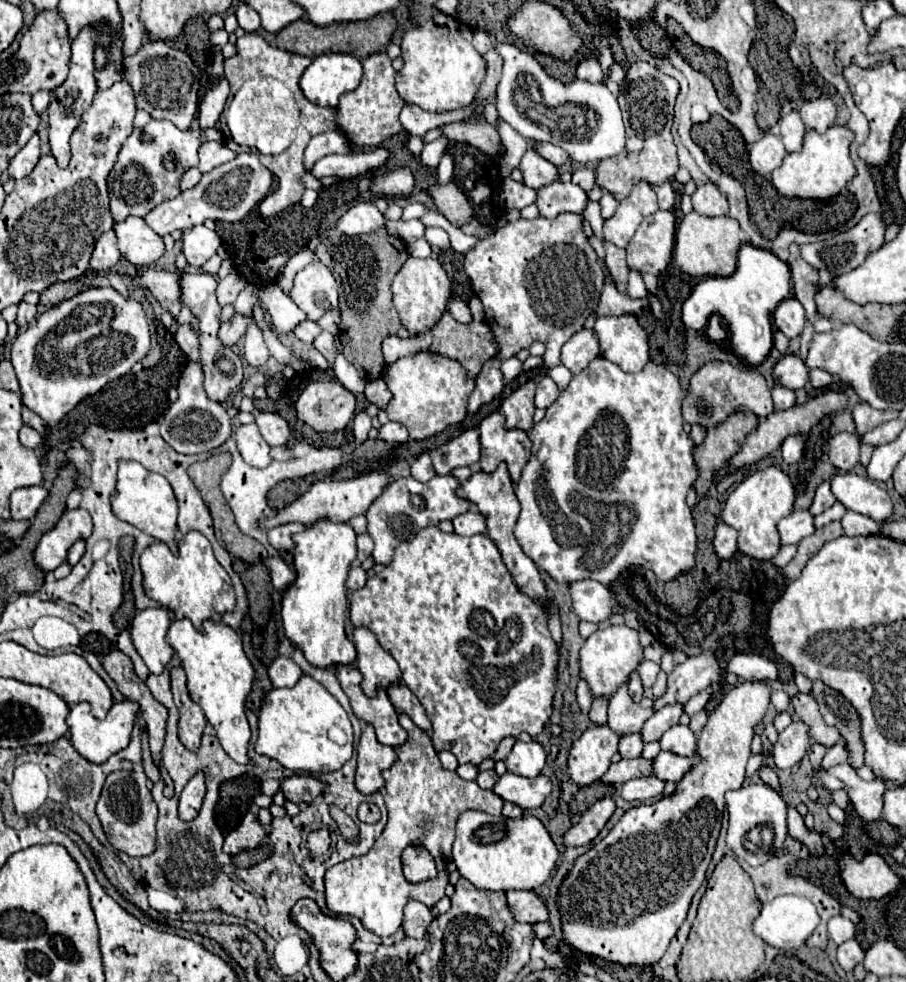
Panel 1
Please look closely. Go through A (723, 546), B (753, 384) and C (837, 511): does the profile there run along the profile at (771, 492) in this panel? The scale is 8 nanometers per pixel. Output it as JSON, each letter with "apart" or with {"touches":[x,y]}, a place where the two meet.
{"A":{"touches":[734,529]},"B":"apart","C":"apart"}

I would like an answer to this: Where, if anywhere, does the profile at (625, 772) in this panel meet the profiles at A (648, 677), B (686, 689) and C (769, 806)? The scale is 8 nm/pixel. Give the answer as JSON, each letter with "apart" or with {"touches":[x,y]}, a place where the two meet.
{"A":"apart","B":"apart","C":"apart"}

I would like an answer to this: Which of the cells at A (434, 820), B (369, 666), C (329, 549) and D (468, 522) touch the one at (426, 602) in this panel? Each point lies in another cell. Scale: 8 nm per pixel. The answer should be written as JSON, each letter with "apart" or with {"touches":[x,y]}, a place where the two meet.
{"A":{"touches":[432,743]},"B":{"touches":[383,648]},"C":{"touches":[347,604]},"D":{"touches":[468,536]}}

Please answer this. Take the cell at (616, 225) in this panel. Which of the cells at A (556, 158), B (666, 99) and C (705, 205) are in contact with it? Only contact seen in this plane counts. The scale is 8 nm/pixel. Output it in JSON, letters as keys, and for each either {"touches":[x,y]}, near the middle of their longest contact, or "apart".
{"A":"apart","B":{"touches":[635,185]},"C":"apart"}

